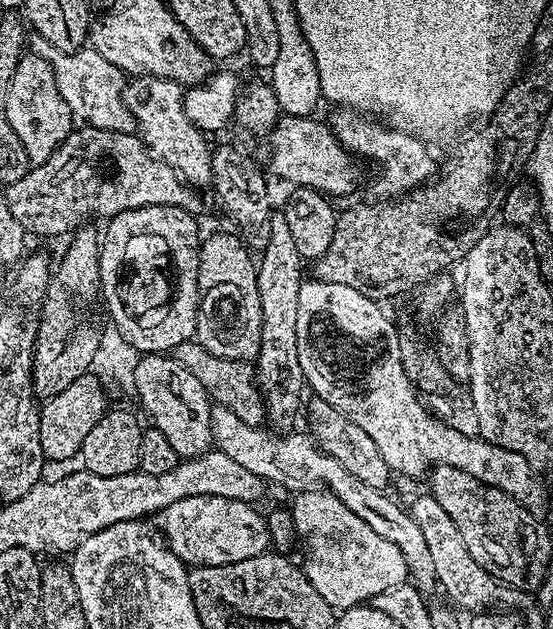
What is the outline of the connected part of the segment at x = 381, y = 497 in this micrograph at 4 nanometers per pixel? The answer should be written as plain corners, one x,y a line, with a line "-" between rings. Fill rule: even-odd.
214,404
211,411
211,431
213,444
220,453
235,459
235,463
247,467
247,471
259,475
266,483
278,481
283,488
292,491
314,487
331,490
336,497
343,499
343,503
347,503
347,507
351,507
351,511
355,511
355,515
359,515
359,519
363,519
363,523
367,523
367,527
372,527
376,533
383,535
383,539
399,547
409,572
408,580
418,592
429,595
432,589
438,588
431,551
423,539
423,531
419,531
408,508
404,504
396,505
385,489
367,487
367,483
351,475
351,471
347,471
339,459
331,459
331,455
324,453
308,432
289,431
282,435
265,427
247,427
247,423
238,419
233,411
227,411
227,407
218,404

